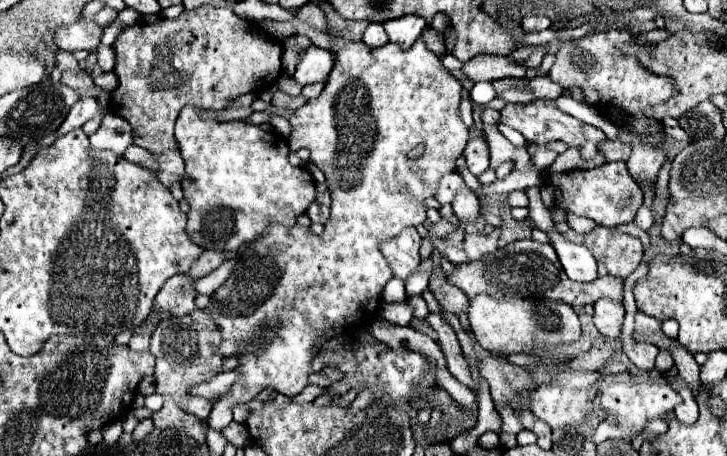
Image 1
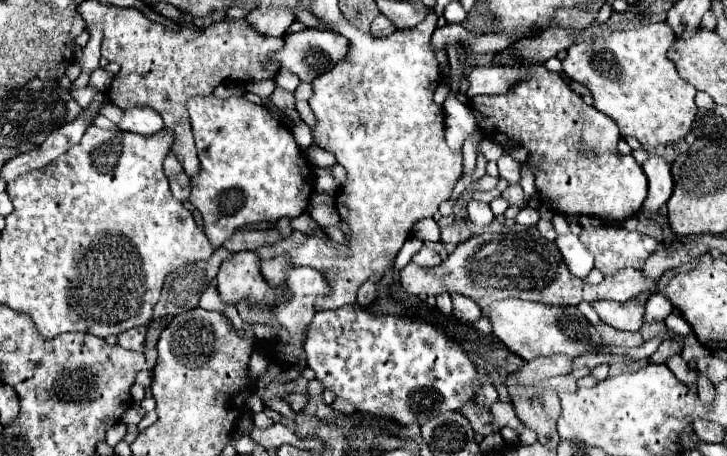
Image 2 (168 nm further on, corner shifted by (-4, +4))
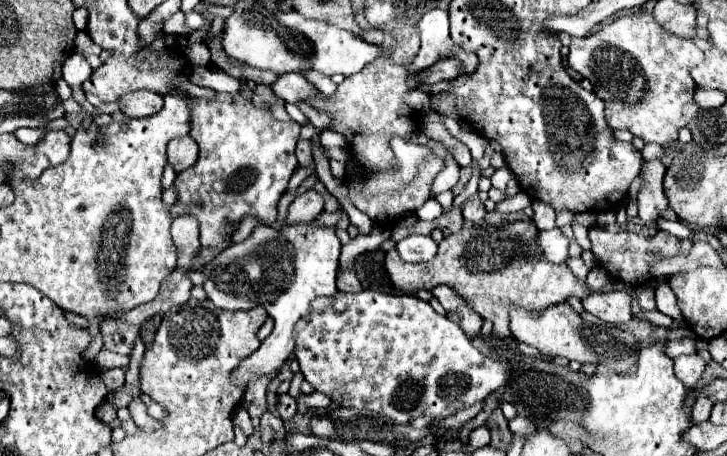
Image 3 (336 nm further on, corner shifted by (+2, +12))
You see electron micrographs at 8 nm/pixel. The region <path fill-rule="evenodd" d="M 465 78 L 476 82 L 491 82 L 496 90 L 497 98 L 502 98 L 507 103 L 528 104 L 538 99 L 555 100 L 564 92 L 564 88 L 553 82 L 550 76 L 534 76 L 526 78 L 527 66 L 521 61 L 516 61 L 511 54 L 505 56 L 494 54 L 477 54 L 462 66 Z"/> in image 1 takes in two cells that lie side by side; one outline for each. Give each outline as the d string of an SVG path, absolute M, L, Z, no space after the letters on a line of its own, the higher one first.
M477 54L462 66L465 78L476 82L493 82L501 78L526 76L527 66L516 61L511 54L505 56L494 54Z
M534 76L534 78L507 77L491 82L496 90L497 98L507 103L528 104L538 99L555 100L564 92L564 88L553 82L550 76Z

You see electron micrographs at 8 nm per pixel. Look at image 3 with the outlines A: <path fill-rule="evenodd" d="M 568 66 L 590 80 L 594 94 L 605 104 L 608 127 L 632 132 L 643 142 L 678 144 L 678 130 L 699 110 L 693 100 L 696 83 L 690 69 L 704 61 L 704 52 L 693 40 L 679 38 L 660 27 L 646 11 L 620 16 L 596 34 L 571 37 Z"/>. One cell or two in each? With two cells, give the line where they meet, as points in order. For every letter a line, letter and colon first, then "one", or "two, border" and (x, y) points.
A: one

